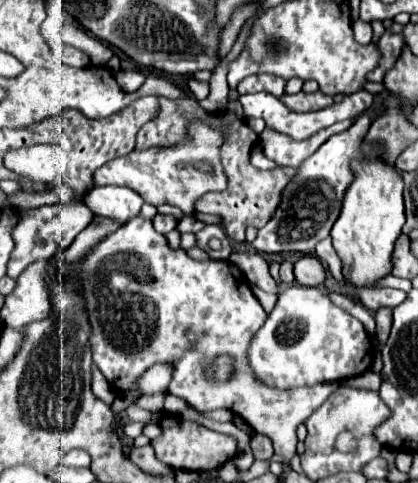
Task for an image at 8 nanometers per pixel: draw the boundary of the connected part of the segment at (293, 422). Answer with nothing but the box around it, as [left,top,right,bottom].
[64,216,338,460]

